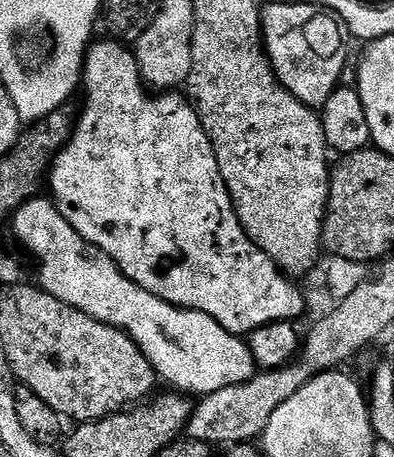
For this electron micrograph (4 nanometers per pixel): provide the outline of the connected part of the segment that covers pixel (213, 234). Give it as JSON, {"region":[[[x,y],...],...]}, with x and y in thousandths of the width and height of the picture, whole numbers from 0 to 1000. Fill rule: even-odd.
{"region":[[[274,88],[256,90],[249,98],[246,92],[228,96],[218,114],[211,153],[216,249],[193,258],[185,302],[135,352],[122,403],[129,414],[135,405],[129,431],[145,460],[160,470],[160,479],[170,479],[170,488],[180,488],[180,497],[190,497],[190,505],[201,505],[201,514],[213,527],[223,527],[244,545],[259,545],[345,624],[383,637],[383,646],[447,667],[454,676],[492,676],[536,689],[546,698],[546,707],[556,707],[579,729],[629,733],[645,729],[657,716],[701,702],[751,705],[754,694],[764,694],[774,685],[774,650],[764,643],[761,628],[754,626],[761,621],[746,619],[726,600],[716,597],[713,586],[622,512],[612,481],[602,477],[602,466],[591,460],[586,427],[566,400],[566,383],[556,374],[556,357],[536,304],[477,210],[449,199],[419,199],[406,208],[388,208],[398,212],[378,214],[383,204],[355,160],[340,109],[305,88]]]}

